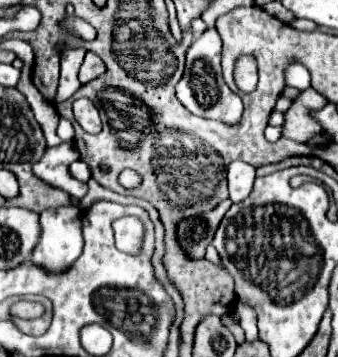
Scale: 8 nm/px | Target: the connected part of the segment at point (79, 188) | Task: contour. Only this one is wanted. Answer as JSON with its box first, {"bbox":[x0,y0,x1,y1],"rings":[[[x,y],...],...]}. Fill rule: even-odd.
{"bbox":[32,144,88,198],"rings":[[[60,144],[56,148],[46,148],[44,156],[32,164],[32,172],[42,182],[50,184],[56,190],[64,190],[76,198],[84,198],[88,192],[86,184],[70,178],[68,166],[78,160],[78,150],[72,144]]]}

